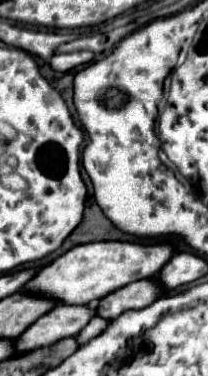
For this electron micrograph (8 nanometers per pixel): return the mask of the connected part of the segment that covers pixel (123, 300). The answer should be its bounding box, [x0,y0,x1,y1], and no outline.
[96,278,164,320]

